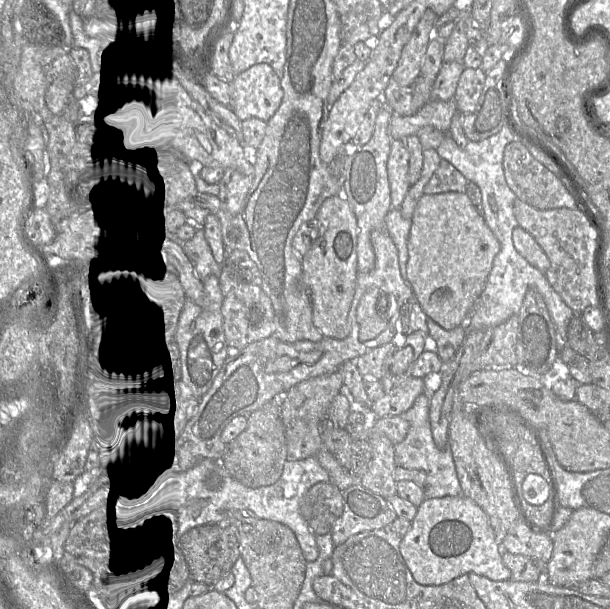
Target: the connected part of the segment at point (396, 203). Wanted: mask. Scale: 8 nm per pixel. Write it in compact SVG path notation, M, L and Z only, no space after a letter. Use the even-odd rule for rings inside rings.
M392 139L387 160L387 176L390 187L391 208L400 208L411 186L409 177L409 153L400 139Z

